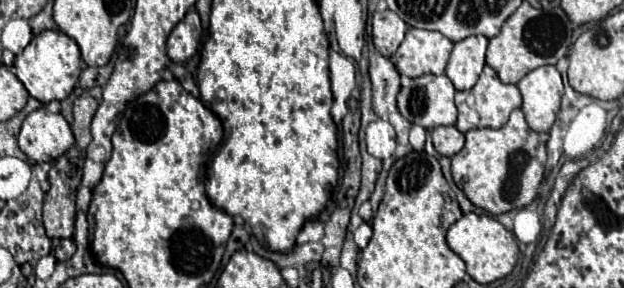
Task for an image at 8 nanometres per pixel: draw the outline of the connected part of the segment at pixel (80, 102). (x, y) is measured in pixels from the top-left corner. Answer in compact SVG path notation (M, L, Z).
M81 95L75 99L71 129L73 129L75 139L77 139L77 149L85 149L91 141L89 125L91 125L95 111L97 111L97 101L91 95Z

